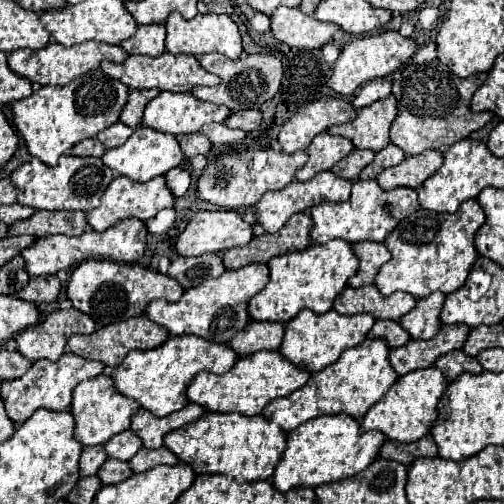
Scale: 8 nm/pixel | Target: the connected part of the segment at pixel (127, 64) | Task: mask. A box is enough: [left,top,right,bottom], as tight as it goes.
[100,52,218,92]

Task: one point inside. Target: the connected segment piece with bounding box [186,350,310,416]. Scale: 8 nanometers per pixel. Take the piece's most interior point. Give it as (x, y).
(254, 380)

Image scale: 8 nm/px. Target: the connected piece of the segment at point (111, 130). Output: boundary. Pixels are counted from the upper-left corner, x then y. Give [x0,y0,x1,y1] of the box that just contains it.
[96,122,132,148]

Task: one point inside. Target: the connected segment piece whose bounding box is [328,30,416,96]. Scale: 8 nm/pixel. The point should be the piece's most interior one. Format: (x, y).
(375, 56)

